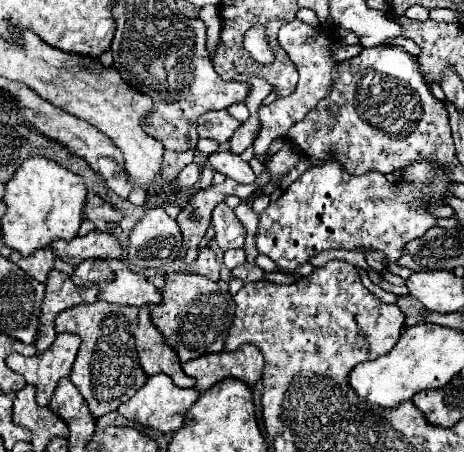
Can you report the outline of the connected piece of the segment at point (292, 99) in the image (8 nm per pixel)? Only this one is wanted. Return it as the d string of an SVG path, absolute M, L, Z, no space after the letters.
M294 18L292 22L284 24L278 32L278 42L280 46L288 52L290 60L294 62L298 74L300 74L300 80L298 80L298 86L296 90L286 96L286 98L278 98L274 100L272 104L268 106L260 106L260 120L262 120L262 126L264 126L264 132L258 136L258 140L254 142L254 154L258 154L258 158L266 164L264 160L264 154L268 152L268 146L274 142L274 140L286 140L288 136L288 130L304 120L304 116L316 108L316 104L326 98L330 92L332 92L332 86L334 86L334 80L332 80L332 70L334 66L338 64L334 60L334 44L336 44L336 36L334 32L328 28L328 26L314 26L314 24L306 24L298 18Z

